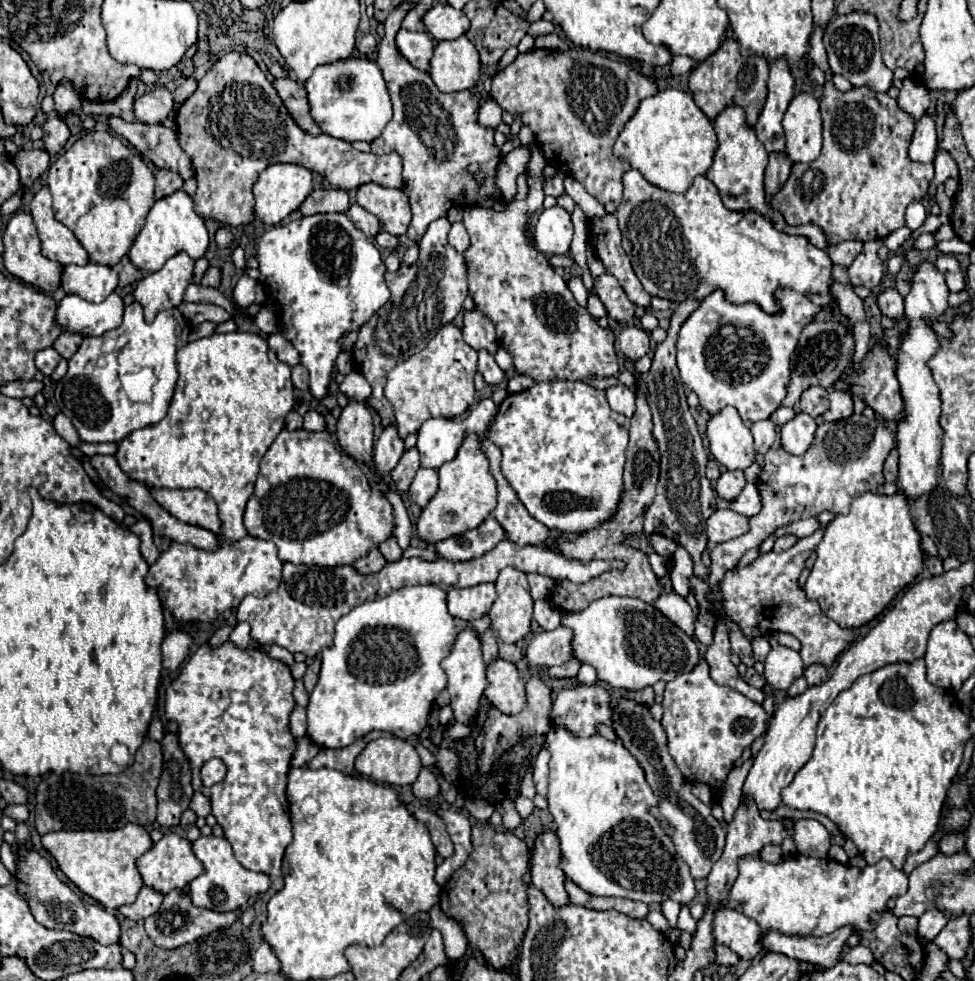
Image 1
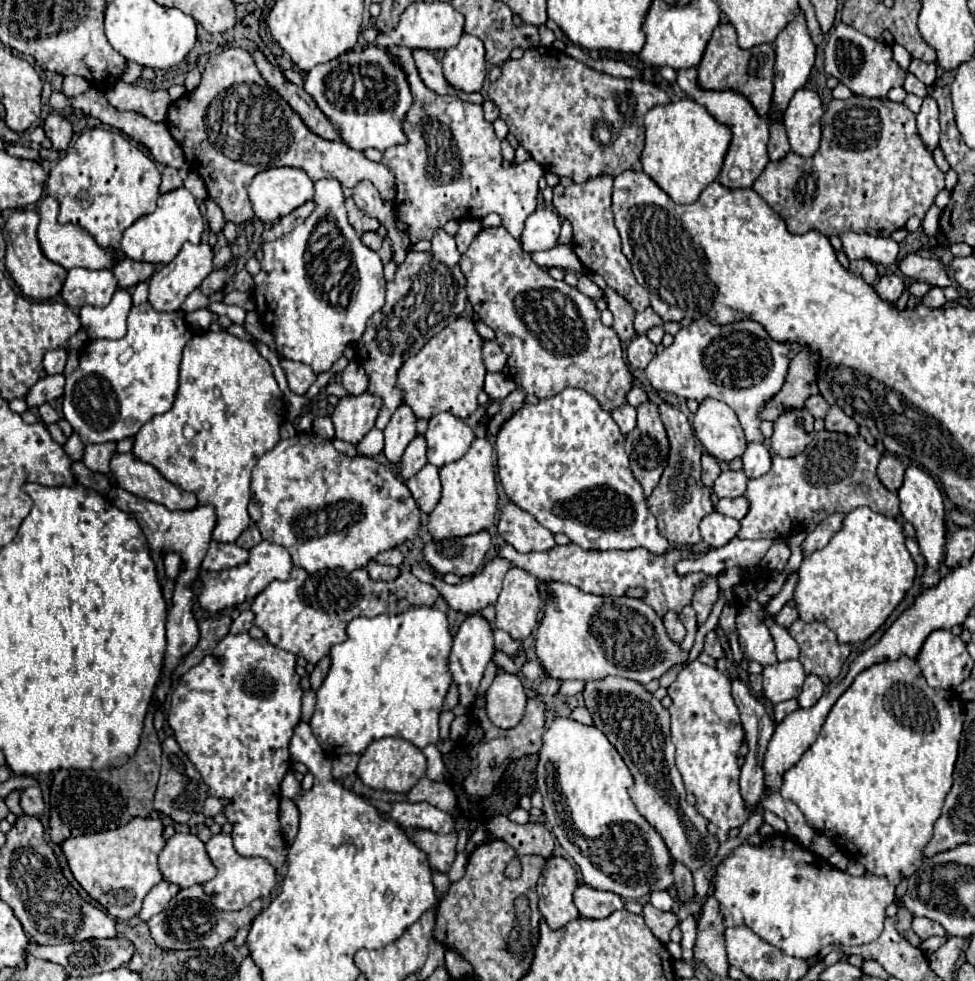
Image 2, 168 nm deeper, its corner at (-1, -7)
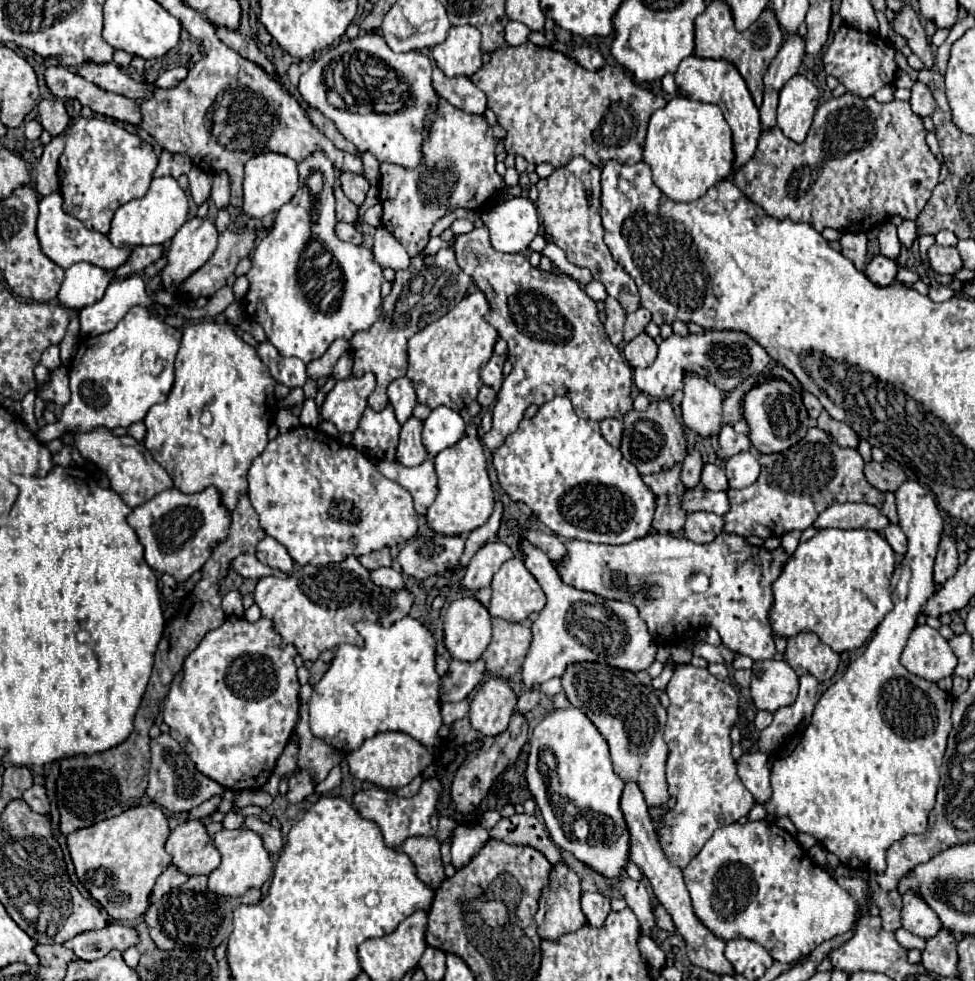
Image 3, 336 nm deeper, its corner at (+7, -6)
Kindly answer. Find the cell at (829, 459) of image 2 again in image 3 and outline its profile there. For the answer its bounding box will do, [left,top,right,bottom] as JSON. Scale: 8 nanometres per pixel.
[725,428,885,538]

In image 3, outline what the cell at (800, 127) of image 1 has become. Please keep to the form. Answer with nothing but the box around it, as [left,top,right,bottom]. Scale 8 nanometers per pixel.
[777,74,819,142]

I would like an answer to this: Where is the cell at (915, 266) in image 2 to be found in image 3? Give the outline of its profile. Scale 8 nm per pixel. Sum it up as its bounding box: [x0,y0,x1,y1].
[879,222,901,260]

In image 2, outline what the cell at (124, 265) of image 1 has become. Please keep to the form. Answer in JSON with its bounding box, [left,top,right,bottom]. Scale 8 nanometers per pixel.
[111,259,157,289]

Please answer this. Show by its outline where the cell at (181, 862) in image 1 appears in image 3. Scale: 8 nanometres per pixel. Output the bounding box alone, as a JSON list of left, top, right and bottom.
[165,820,221,876]

